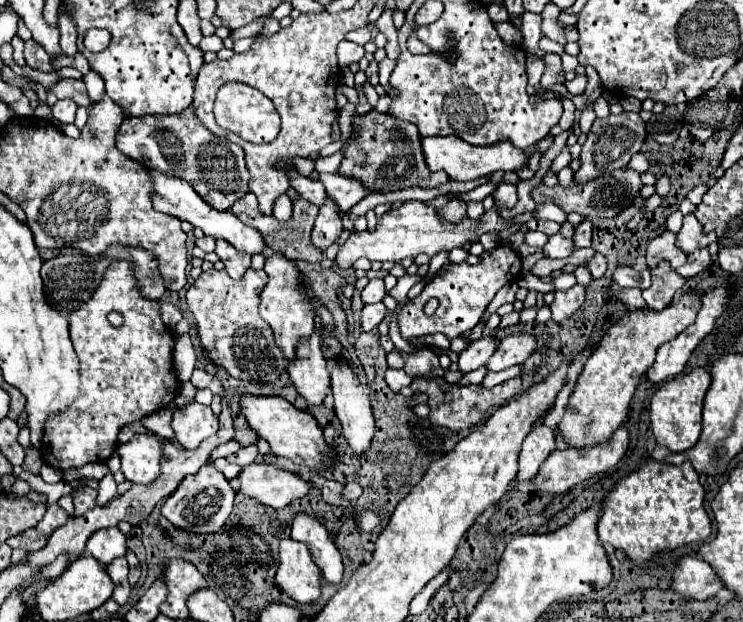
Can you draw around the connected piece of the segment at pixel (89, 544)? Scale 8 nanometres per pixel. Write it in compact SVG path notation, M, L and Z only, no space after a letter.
M118 527L100 529L86 541L86 553L90 553L100 565L108 565L126 553L126 537Z

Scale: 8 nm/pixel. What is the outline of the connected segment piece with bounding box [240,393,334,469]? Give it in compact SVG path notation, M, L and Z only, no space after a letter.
M246 393L240 397L240 413L246 417L248 425L256 431L256 435L268 441L274 455L286 457L286 459L290 459L298 465L310 467L310 469L330 465L330 461L334 457L334 449L330 445L326 445L316 419L310 413L296 409L284 397Z

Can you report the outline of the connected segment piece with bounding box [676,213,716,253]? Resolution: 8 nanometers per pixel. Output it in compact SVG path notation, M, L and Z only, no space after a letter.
M694 213L684 215L684 225L678 233L678 243L684 253L692 253L694 249L708 247L716 239L716 233L704 233L700 221L696 219Z

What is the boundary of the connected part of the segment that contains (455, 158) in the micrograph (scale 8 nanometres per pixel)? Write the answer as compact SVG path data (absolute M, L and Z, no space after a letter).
M446 135L446 137L422 137L422 145L424 145L424 157L428 167L432 171L440 171L440 169L446 171L454 181L474 181L494 171L518 171L530 159L530 153L518 149L510 141L500 141L488 147L476 147L462 141L460 137Z

